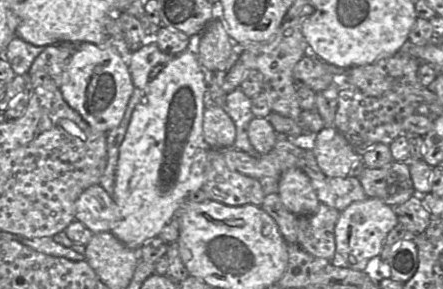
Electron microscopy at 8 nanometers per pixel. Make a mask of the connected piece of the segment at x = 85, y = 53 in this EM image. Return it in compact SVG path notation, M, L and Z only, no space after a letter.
M110 37L100 45L84 42L76 46L67 63L60 91L66 103L94 130L108 133L119 125L133 93L133 83L129 67Z

